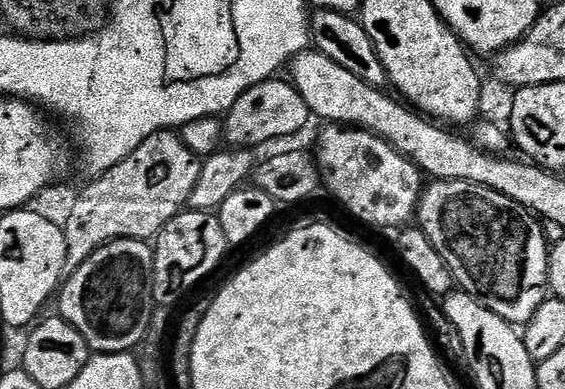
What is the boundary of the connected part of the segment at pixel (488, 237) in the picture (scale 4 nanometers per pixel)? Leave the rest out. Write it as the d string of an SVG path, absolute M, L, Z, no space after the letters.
M433 180L422 191L421 203L417 206L416 223L427 234L431 246L439 250L443 262L451 270L460 291L466 292L495 314L514 326L531 322L535 310L547 298L549 292L549 249L545 240L542 221L533 213L519 206L511 198L471 182Z

